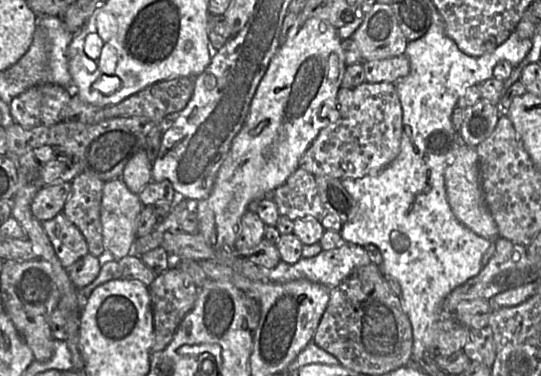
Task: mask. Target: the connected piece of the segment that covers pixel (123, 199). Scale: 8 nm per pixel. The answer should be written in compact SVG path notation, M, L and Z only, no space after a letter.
M112 179L105 182L100 211L103 244L116 261L129 254L131 246L137 238L138 217L143 207L138 195L132 193L121 179Z

